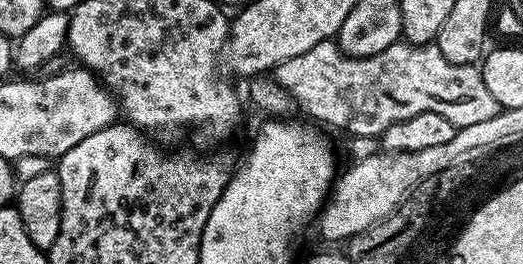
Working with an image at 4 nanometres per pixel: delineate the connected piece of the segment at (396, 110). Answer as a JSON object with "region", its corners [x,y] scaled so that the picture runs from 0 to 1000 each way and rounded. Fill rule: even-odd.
{"region":[[[776,152],[744,167],[736,197],[696,220],[663,216],[639,155],[608,159],[591,182],[591,197],[576,197],[576,212],[558,212],[530,242],[522,299],[551,356],[558,390],[566,405],[572,398],[589,432],[589,451],[604,447],[595,455],[620,462],[641,492],[658,492],[663,515],[683,523],[725,523],[751,466],[782,455],[782,439],[805,439],[805,424],[836,424],[836,439],[851,439],[859,470],[876,485],[912,470],[920,455],[943,455],[943,439],[950,439],[958,413],[950,379],[935,364],[924,269],[914,246],[866,242],[843,212],[837,174],[795,174],[792,159]]]}

